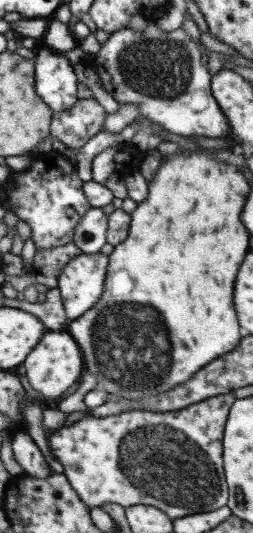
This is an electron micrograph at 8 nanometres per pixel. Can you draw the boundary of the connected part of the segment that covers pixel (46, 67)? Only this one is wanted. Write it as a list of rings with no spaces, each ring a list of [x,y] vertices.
[[[46,46],[35,51],[36,93],[53,112],[69,110],[78,101],[78,80],[73,65]]]

